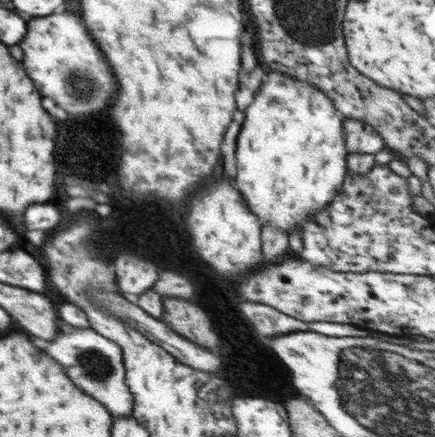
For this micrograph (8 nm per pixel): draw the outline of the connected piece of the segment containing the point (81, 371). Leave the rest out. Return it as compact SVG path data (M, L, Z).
M68 323L61 324L64 324L62 332L58 334L56 340L50 342L50 346L44 352L50 354L66 368L68 376L76 386L80 386L80 390L84 390L86 394L92 394L92 398L102 402L113 419L133 415L133 395L125 380L123 352L120 346L92 328L80 330L80 328L68 326Z

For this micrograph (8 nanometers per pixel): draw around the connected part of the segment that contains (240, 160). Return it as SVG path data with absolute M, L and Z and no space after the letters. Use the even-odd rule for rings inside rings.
M268 71L268 78L260 85L254 102L246 110L246 120L242 132L238 134L235 156L237 174L233 180L262 226L272 225L288 234L295 229L301 230L300 223L307 222L314 213L323 212L341 190L348 173L343 119L334 109L332 99L312 83L280 71Z

